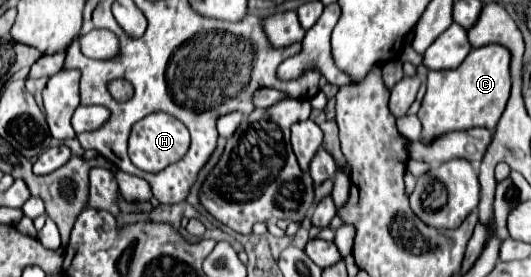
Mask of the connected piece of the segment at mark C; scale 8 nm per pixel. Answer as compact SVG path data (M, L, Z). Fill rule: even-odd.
M483 45L479 49L473 49L467 55L465 63L455 69L429 71L427 93L417 113L423 123L423 141L431 141L437 135L459 129L493 129L505 109L511 91L509 63L511 51L507 51L503 45Z

